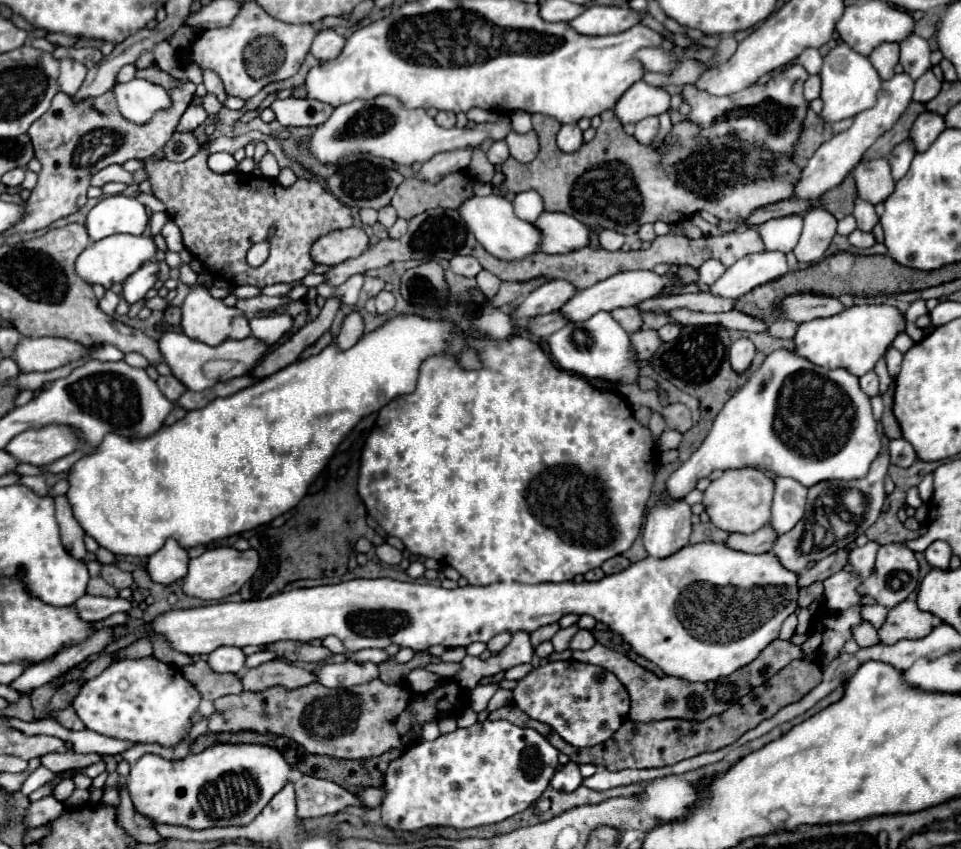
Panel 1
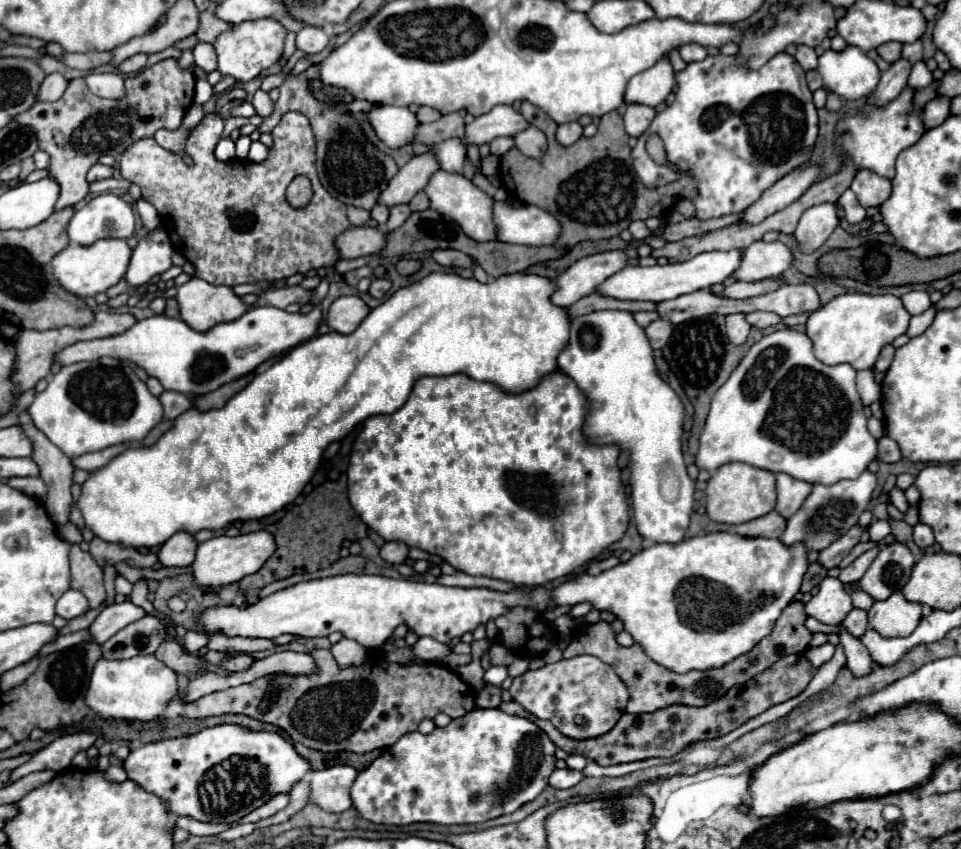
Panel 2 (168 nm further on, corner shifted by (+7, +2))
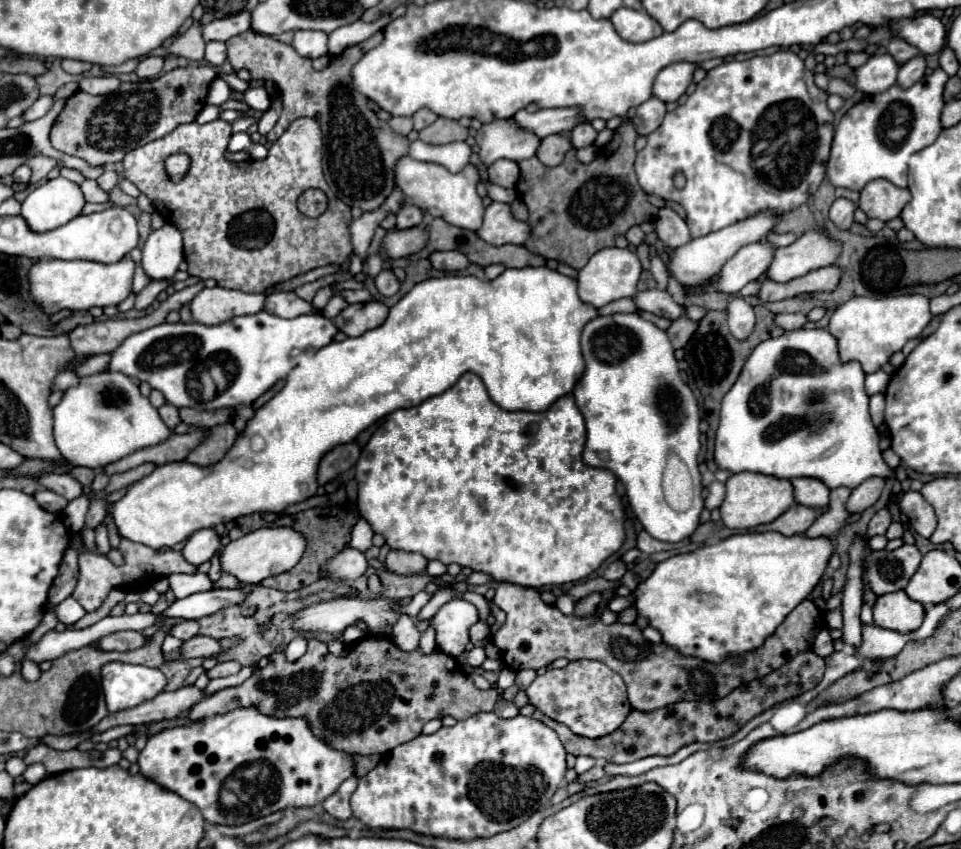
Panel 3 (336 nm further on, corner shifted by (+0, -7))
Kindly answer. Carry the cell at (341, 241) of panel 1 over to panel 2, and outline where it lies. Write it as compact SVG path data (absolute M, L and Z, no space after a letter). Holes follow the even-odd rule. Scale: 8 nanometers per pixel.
M351 227L343 231L343 235L335 237L335 247L339 247L341 259L357 259L381 251L385 239L387 235L379 233L373 227ZM371 241L373 241L373 249L371 249Z

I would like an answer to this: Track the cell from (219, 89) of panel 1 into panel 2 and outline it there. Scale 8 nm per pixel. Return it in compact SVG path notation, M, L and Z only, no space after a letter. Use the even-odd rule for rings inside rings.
M197 43L197 47L193 49L193 55L195 55L195 65L201 67L205 73L211 73L217 69L217 57L211 43Z

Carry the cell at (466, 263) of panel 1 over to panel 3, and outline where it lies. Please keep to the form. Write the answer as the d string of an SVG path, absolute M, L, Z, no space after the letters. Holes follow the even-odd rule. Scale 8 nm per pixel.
M432 252L428 258L436 270L444 272L458 272L470 264L462 252Z

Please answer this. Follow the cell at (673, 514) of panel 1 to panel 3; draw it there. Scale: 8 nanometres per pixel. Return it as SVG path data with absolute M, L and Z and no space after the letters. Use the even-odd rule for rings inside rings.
M610 314L598 316L584 326L582 332L582 354L586 362L586 372L574 388L576 404L586 418L586 446L582 460L594 468L610 470L624 486L630 508L644 526L644 530L662 542L680 542L688 538L696 526L704 500L700 496L700 472L698 472L698 454L700 454L700 410L698 400L680 376L678 360L674 348L664 330L656 324L640 318L638 314ZM670 454L676 454L692 472L696 482L696 498L690 510L676 512L672 510L662 494L662 472Z

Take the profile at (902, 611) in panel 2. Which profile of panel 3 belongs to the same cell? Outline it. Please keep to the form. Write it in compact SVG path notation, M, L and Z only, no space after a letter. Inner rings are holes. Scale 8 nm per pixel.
M890 592L886 596L878 596L874 604L874 624L896 630L896 632L912 632L924 620L924 606L916 600L910 600L906 592Z

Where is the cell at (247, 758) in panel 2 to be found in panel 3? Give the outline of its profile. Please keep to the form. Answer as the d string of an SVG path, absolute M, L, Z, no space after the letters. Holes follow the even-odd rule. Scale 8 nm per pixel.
M254 706L234 708L226 714L214 714L186 726L174 726L158 732L148 738L138 764L146 778L196 804L208 822L230 826L246 824L284 808L322 804L346 778L354 776L354 754L330 748L330 744L312 732L306 718L266 716Z

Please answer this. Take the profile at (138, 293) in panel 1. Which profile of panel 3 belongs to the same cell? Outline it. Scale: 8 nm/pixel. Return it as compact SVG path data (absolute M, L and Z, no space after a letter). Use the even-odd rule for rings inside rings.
M170 222L154 230L142 248L142 268L152 280L170 278L182 260L182 232Z

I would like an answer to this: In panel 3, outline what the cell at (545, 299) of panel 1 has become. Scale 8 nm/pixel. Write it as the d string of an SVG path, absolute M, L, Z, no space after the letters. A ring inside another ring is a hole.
M616 246L602 248L578 272L578 294L584 302L594 304L596 308L602 308L608 302L620 298L632 298L636 294L636 282L640 278L640 272L642 272L640 260L630 248L616 248Z

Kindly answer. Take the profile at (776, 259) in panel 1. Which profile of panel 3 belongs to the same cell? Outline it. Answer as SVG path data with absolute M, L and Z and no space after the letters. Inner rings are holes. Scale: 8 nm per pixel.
M808 230L794 244L774 252L774 262L768 268L768 278L774 282L794 280L806 272L834 264L840 252L842 242L818 230Z

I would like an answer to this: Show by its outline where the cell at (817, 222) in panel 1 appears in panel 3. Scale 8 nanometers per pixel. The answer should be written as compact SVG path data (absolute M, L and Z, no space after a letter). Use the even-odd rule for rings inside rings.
M838 198L838 200L834 200L834 204L832 204L832 208L830 208L830 220L832 220L838 228L846 230L846 228L850 228L850 224L854 222L854 210L856 210L856 208L858 208L858 206L856 206L852 200Z

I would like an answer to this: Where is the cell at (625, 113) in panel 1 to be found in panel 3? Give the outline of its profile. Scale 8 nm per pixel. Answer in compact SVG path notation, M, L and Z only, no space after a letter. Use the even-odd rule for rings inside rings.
M674 62L660 70L654 82L654 96L662 102L676 102L692 82L696 64L690 62Z

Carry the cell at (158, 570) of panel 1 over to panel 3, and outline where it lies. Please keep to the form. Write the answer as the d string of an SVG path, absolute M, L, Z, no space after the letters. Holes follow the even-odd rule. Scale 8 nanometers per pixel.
M204 528L204 530L194 532L188 538L182 554L190 564L200 566L202 562L208 562L220 550L220 546L222 546L222 542L220 542L220 536L216 534L216 530Z

